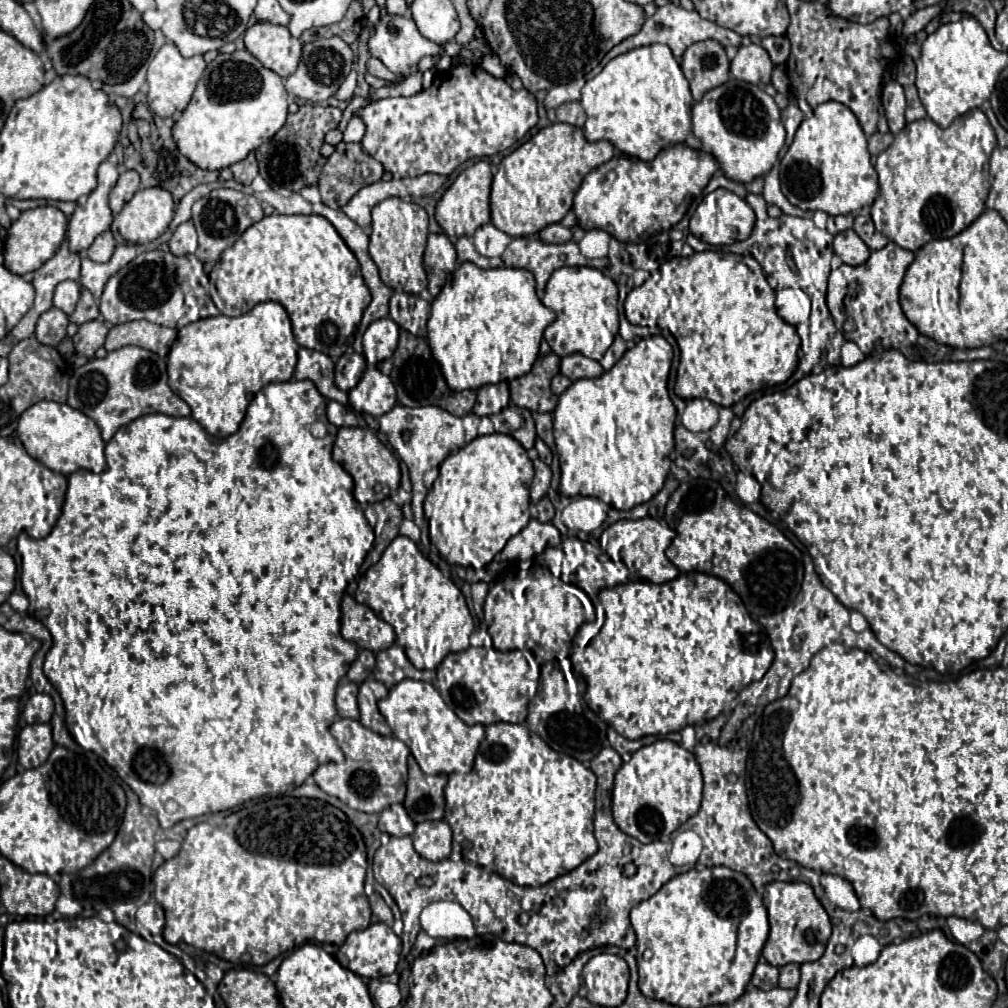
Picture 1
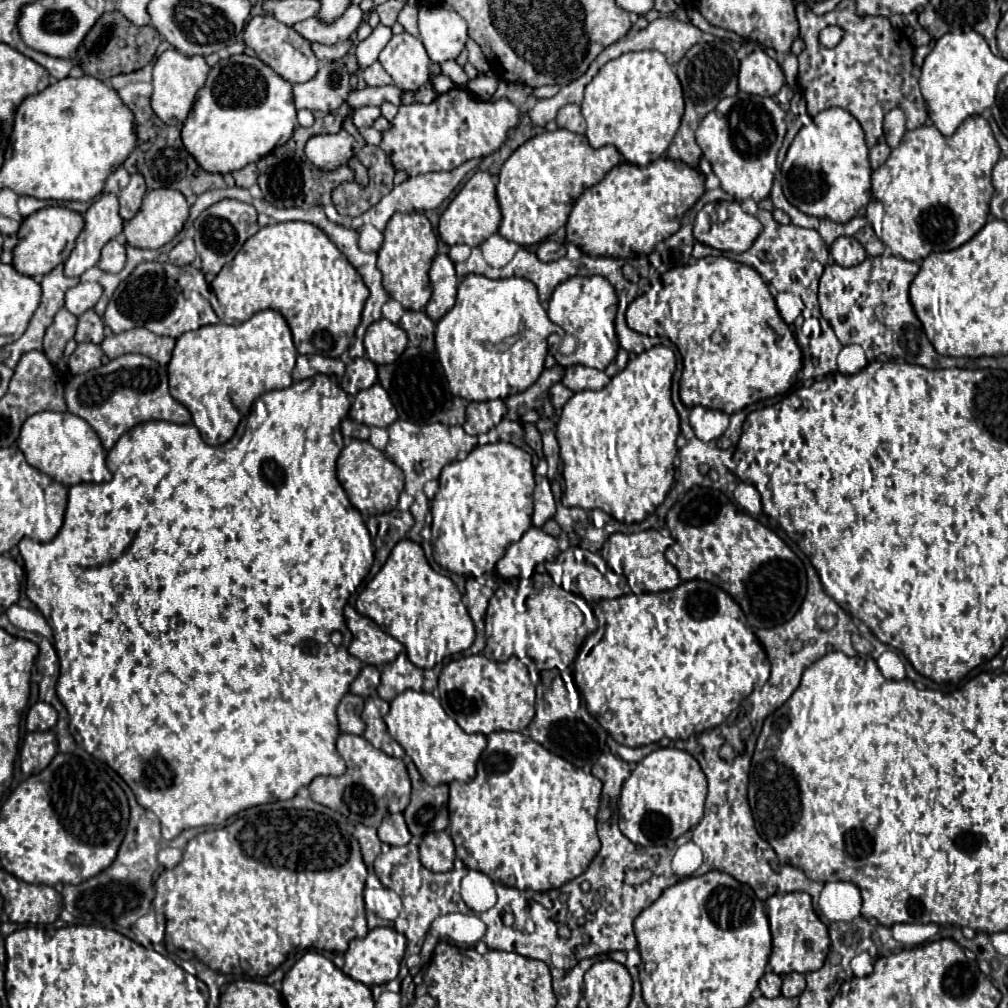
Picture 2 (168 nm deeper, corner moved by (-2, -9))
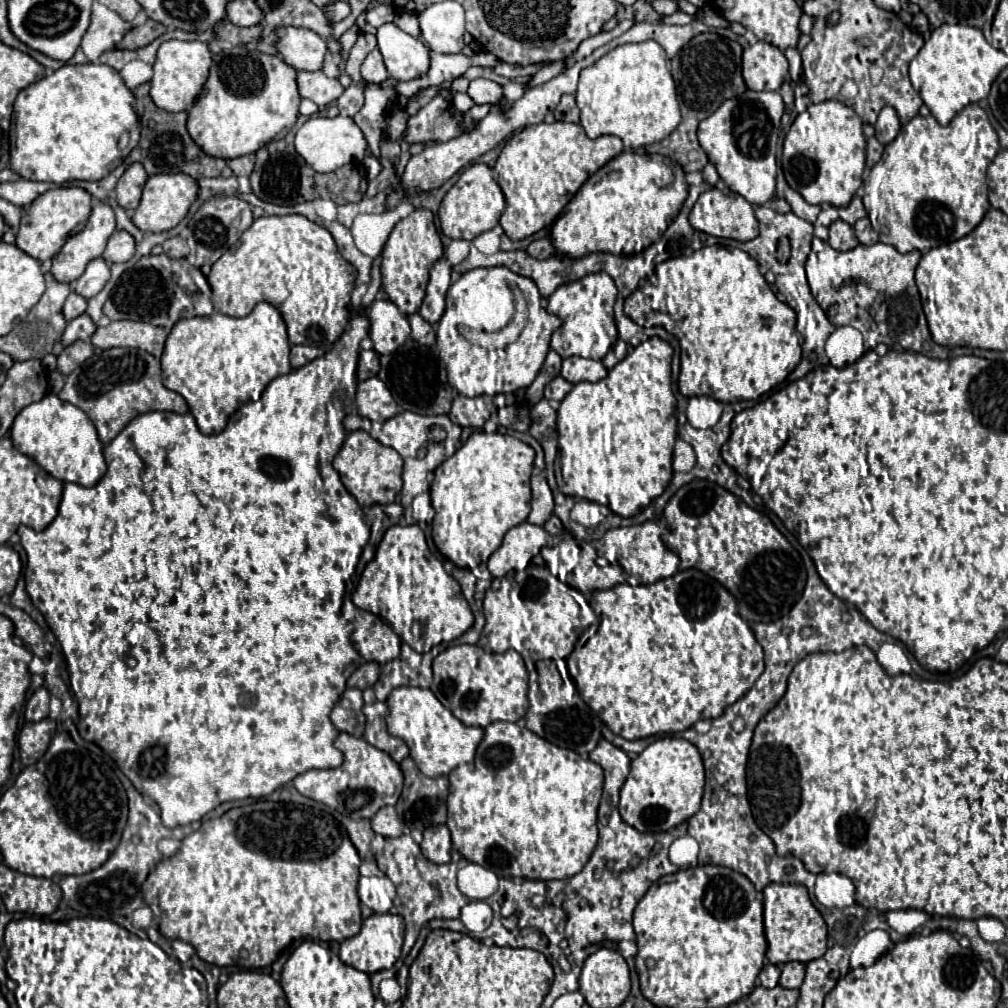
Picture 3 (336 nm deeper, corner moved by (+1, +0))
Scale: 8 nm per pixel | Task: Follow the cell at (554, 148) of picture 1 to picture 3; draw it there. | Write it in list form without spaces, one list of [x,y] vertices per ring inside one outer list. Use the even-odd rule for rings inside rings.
[[[541,122],[513,134],[495,164],[497,184],[507,200],[507,208],[501,216],[505,234],[511,240],[523,240],[553,224],[583,182],[621,152],[623,142],[617,136],[599,136],[591,140],[581,124]]]

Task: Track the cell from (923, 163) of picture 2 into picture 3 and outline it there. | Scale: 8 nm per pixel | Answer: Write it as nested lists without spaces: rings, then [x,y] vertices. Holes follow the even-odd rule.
[[[979,104],[965,106],[949,126],[941,126],[933,116],[915,116],[901,128],[897,138],[885,146],[881,160],[865,176],[863,204],[879,240],[895,246],[899,252],[931,250],[967,236],[989,210],[987,166],[999,152],[999,140]]]

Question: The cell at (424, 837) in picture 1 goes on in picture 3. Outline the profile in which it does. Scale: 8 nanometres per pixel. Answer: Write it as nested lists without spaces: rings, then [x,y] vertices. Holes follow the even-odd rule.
[[[445,824],[427,828],[423,832],[423,836],[425,838],[421,842],[421,850],[427,860],[431,860],[435,864],[451,862],[451,836],[449,836],[449,828]]]

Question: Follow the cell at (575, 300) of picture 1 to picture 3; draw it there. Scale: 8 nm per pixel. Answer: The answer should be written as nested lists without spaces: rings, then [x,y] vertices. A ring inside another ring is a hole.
[[[597,272],[577,282],[559,286],[549,296],[547,304],[547,312],[563,320],[563,326],[551,338],[551,348],[559,352],[561,358],[583,356],[591,360],[601,360],[617,340],[617,326],[613,313],[615,300],[617,300],[617,286],[613,278],[605,272]]]

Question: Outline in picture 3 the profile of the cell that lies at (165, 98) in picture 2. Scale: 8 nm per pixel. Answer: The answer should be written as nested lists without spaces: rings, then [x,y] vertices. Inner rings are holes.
[[[167,40],[159,46],[157,60],[153,64],[153,80],[151,80],[151,98],[159,108],[165,108],[167,112],[181,112],[189,110],[197,96],[203,90],[203,84],[209,76],[209,66],[213,62],[213,56],[209,52],[209,46],[205,42],[193,40],[193,42],[181,42],[181,40]]]

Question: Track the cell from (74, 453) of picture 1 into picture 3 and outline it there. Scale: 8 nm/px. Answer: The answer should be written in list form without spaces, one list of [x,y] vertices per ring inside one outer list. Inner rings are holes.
[[[47,394],[43,400],[23,408],[11,426],[13,446],[25,456],[33,458],[43,470],[61,482],[75,482],[81,486],[95,486],[105,474],[103,444],[89,416],[77,406]]]

